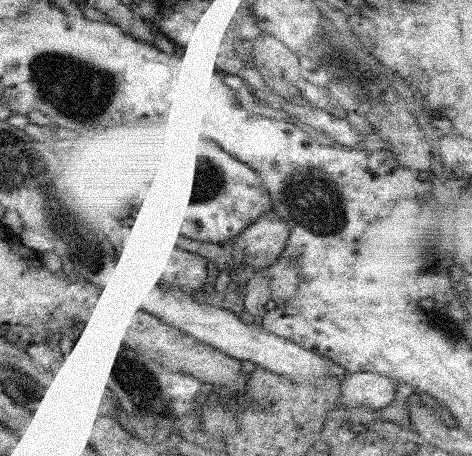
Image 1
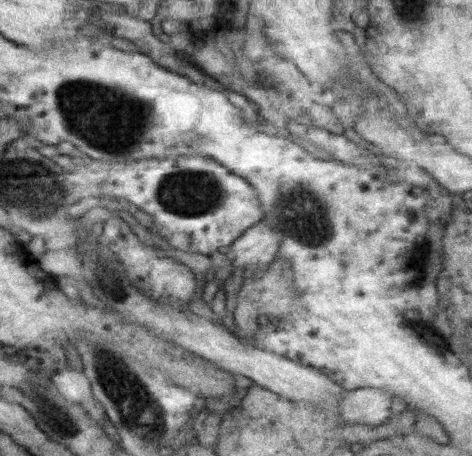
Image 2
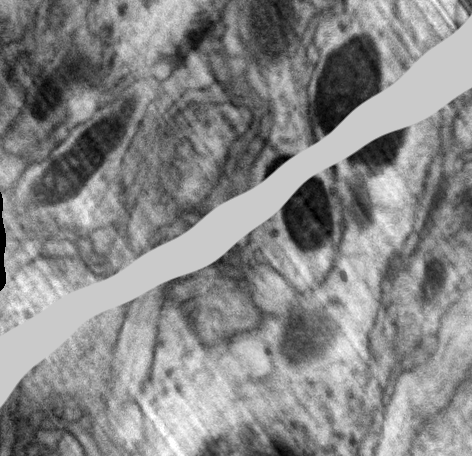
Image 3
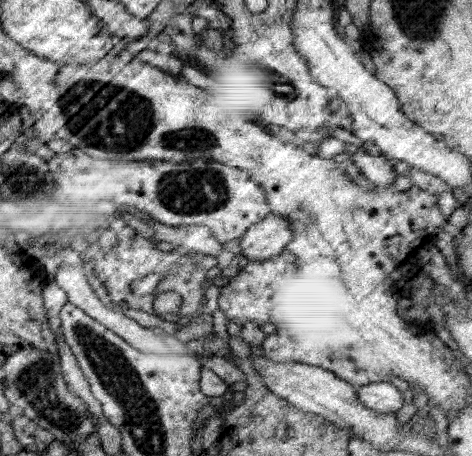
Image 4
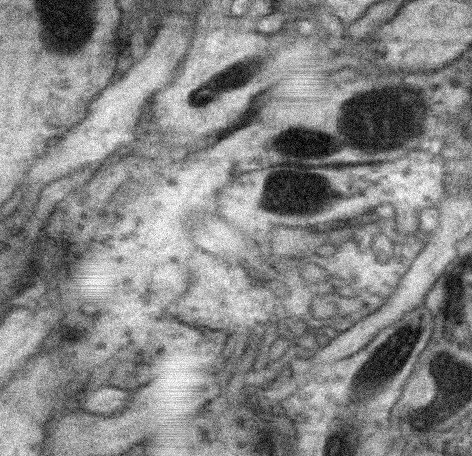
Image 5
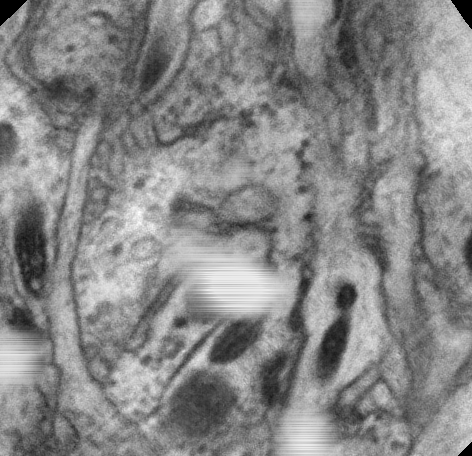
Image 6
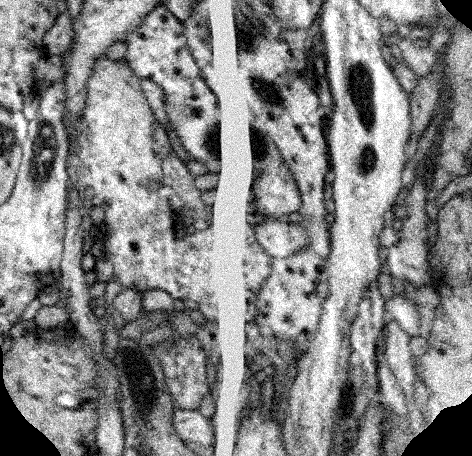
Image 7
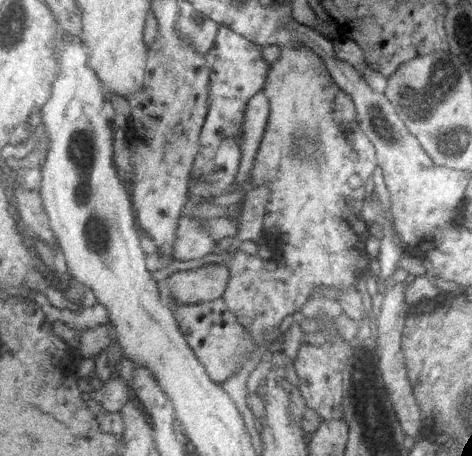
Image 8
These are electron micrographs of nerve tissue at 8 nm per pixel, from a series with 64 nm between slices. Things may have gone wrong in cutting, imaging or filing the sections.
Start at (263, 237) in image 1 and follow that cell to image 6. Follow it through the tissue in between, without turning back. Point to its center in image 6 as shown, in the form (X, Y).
(251, 203)

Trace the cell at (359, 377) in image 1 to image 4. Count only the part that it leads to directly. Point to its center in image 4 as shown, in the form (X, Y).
(383, 397)

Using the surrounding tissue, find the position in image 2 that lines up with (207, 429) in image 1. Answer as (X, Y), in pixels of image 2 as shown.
(200, 444)

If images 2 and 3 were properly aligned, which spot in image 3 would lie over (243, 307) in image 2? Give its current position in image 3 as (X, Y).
(203, 283)

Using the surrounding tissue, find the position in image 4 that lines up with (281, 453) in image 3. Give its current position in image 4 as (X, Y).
(412, 263)

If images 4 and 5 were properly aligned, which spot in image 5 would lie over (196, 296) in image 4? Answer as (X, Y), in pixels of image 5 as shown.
(294, 300)

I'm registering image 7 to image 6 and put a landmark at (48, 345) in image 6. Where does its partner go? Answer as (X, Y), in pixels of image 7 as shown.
(57, 75)

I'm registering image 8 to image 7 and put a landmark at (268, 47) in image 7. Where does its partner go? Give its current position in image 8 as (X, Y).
(157, 94)

